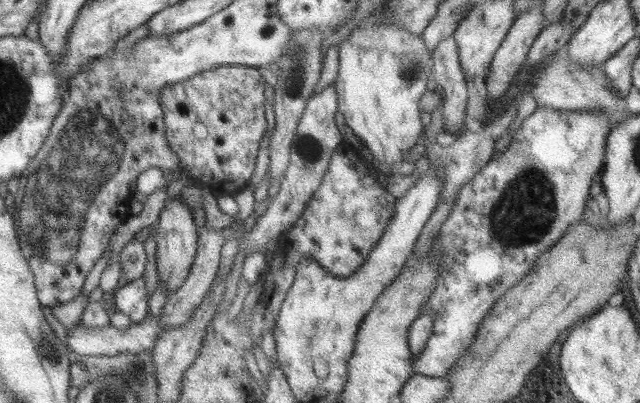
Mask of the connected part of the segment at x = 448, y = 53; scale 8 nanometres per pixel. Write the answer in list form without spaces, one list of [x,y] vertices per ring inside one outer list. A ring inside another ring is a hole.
[[[452,36],[435,47],[430,54],[432,60],[431,78],[435,80],[437,86],[441,86],[443,92],[442,130],[449,134],[460,135],[464,128],[465,120],[465,81],[461,70],[457,47]]]

